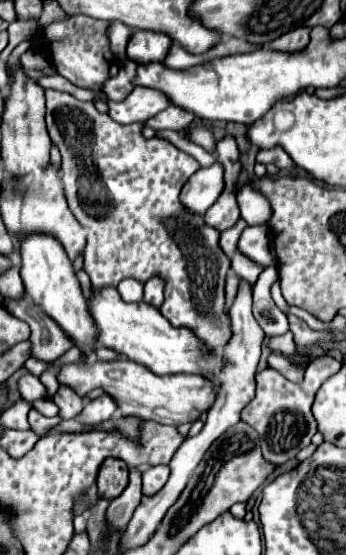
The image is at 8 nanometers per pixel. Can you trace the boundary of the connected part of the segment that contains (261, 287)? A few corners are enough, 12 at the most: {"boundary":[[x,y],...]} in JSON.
{"boundary":[[277,268],[253,286],[253,314],[265,334],[285,334],[287,316],[275,306]]}

